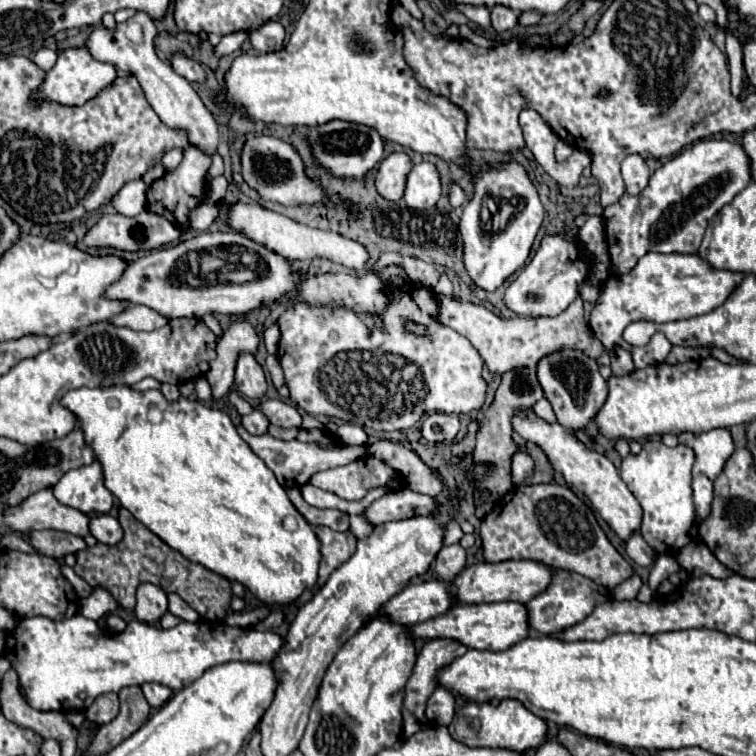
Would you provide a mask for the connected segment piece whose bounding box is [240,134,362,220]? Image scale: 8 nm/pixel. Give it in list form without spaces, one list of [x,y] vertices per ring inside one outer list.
[[[260,134],[260,136],[248,136],[246,144],[240,152],[240,166],[242,166],[242,178],[244,182],[262,198],[270,200],[282,206],[298,206],[298,204],[324,204],[326,208],[342,208],[348,214],[348,220],[360,220],[362,210],[360,204],[344,200],[340,194],[326,194],[322,190],[322,184],[318,180],[310,180],[304,172],[304,162],[298,154],[298,150],[274,136]]]

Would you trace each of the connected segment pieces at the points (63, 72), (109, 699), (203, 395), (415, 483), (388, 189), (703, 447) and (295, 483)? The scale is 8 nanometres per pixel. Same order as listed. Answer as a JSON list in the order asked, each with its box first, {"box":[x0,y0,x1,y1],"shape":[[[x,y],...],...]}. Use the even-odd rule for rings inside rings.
[{"box":[40,46,116,106],"shape":[[[86,46],[80,48],[68,48],[58,54],[56,66],[46,74],[44,86],[40,88],[40,96],[52,98],[54,102],[60,102],[64,106],[82,106],[90,98],[94,98],[104,86],[112,84],[116,78],[116,70],[108,62],[94,60],[90,50]]]},{"box":[86,694,118,724],"shape":[[[100,694],[86,710],[86,720],[96,724],[108,724],[118,714],[118,694]]]},{"box":[194,376,212,402],"shape":[[[204,376],[198,378],[198,380],[194,382],[194,386],[196,386],[196,396],[198,396],[198,400],[202,400],[202,402],[210,402],[210,400],[212,400],[210,384],[208,384],[208,380],[206,380]]]},{"box":[366,440,442,496],"shape":[[[390,440],[367,444],[366,456],[377,458],[392,466],[394,470],[400,470],[414,492],[436,496],[442,490],[442,482],[432,474],[432,470],[412,450],[404,448],[402,444]]]},{"box":[376,152,412,202],"shape":[[[392,152],[388,154],[378,168],[378,176],[376,176],[376,190],[396,202],[402,198],[404,194],[404,186],[406,186],[406,178],[412,170],[412,160],[406,152]]]},{"box":[678,428,734,520],"shape":[[[714,428],[708,432],[682,432],[678,442],[694,450],[696,462],[692,468],[692,492],[696,518],[704,520],[710,516],[710,506],[714,498],[714,480],[722,472],[726,460],[734,452],[734,440],[730,430]]]},{"box":[238,426,364,488],"shape":[[[238,426],[238,434],[252,448],[252,452],[266,462],[266,466],[276,474],[278,482],[284,488],[300,488],[310,480],[312,474],[316,474],[320,470],[334,468],[334,466],[350,464],[350,462],[354,462],[354,460],[364,456],[364,446],[340,446],[340,450],[320,450],[318,446],[308,446],[308,444],[296,442],[296,440],[290,440],[290,442],[278,440],[278,438],[274,438],[270,434],[254,436],[254,434],[246,432],[242,426]]]}]

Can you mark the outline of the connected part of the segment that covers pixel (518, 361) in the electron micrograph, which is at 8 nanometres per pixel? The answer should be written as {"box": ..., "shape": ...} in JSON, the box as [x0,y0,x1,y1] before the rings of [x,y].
{"box":[436,294,606,378],"shape":[[[436,294],[436,302],[438,302],[438,316],[436,316],[438,322],[464,334],[476,346],[476,350],[480,352],[486,366],[490,368],[490,372],[496,378],[500,378],[500,374],[504,374],[512,368],[518,368],[518,366],[536,366],[538,360],[542,360],[544,356],[554,354],[564,348],[580,350],[594,360],[598,360],[606,352],[604,344],[592,334],[586,318],[584,318],[584,308],[582,308],[580,296],[558,316],[552,316],[552,318],[550,316],[538,316],[538,318],[516,316],[512,320],[500,318],[484,306],[460,302],[456,298],[442,296],[442,294]]]}

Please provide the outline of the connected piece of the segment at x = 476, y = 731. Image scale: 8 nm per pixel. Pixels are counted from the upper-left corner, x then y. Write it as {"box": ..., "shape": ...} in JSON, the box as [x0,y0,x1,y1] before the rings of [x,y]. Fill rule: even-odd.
{"box":[448,700,548,752],"shape":[[[500,700],[500,702],[484,702],[484,704],[466,704],[454,714],[454,722],[448,726],[454,740],[466,746],[486,746],[486,748],[508,748],[516,752],[526,752],[538,748],[544,742],[548,732],[546,722],[532,714],[520,700]]]}

